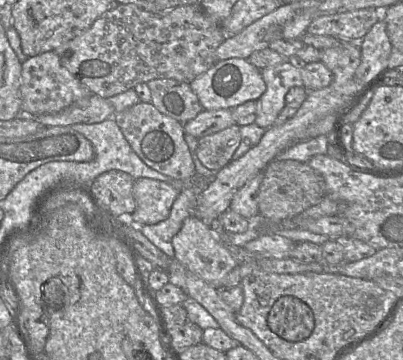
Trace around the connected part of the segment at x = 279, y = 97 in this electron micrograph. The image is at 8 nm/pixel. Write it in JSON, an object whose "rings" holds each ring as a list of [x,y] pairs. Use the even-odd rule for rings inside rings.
{"rings":[[[294,57],[260,71],[266,84],[266,91],[257,100],[258,110],[255,123],[267,129],[273,126],[275,119],[284,108],[287,92],[292,87],[303,86],[301,63]]]}

